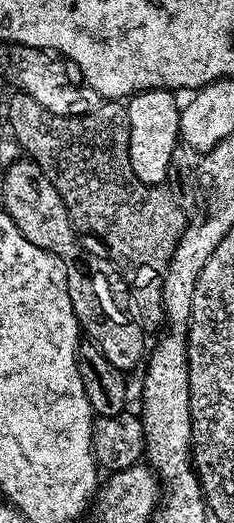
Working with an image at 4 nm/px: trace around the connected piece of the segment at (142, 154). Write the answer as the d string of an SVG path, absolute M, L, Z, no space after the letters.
M144 89L134 94L126 102L127 122L129 123L129 163L133 167L133 175L141 179L143 185L163 185L167 172L171 169L171 156L175 153L175 144L180 144L179 110L180 102L175 102L176 94L170 89Z

